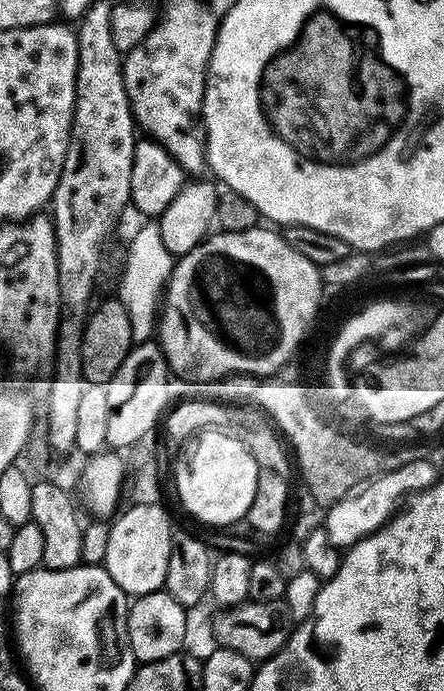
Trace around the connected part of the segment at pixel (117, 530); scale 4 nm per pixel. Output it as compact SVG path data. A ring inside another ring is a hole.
M136 502L132 504L133 508L125 507L111 521L109 542L106 545L106 556L102 567L129 597L135 598L151 592L159 592L166 582L166 566L170 566L170 546L174 525L162 505L163 503L160 502L153 504Z

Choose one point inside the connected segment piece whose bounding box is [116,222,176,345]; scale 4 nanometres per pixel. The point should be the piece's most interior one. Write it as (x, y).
(148, 265)

